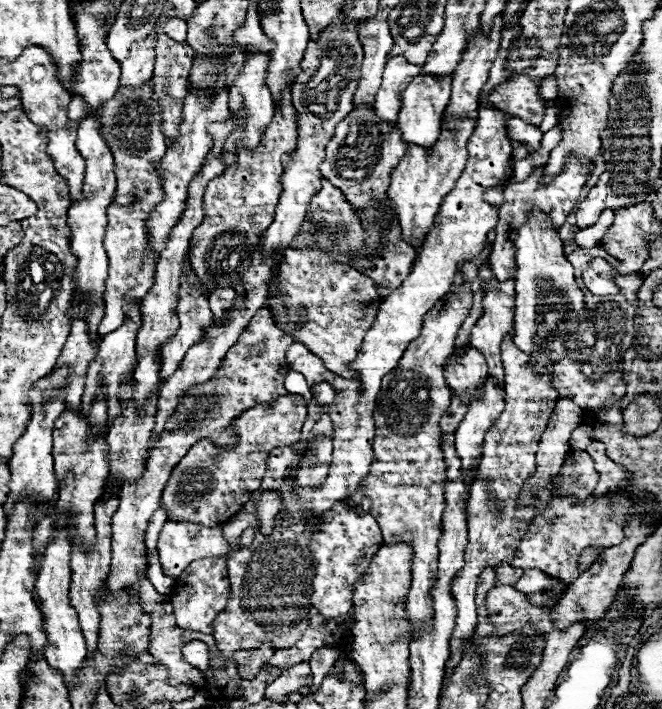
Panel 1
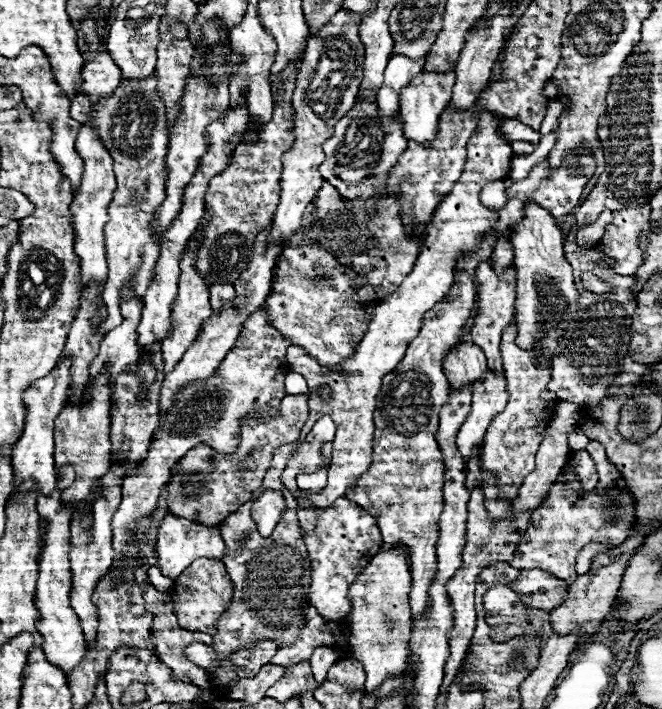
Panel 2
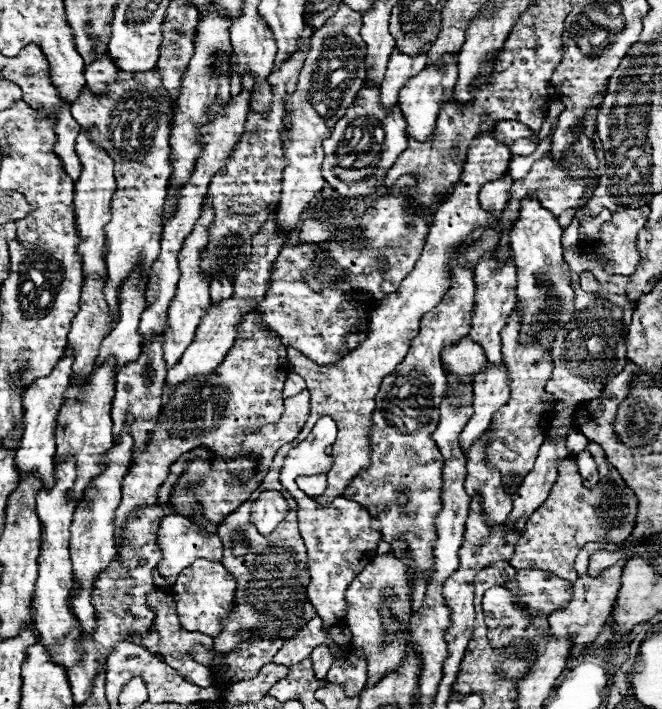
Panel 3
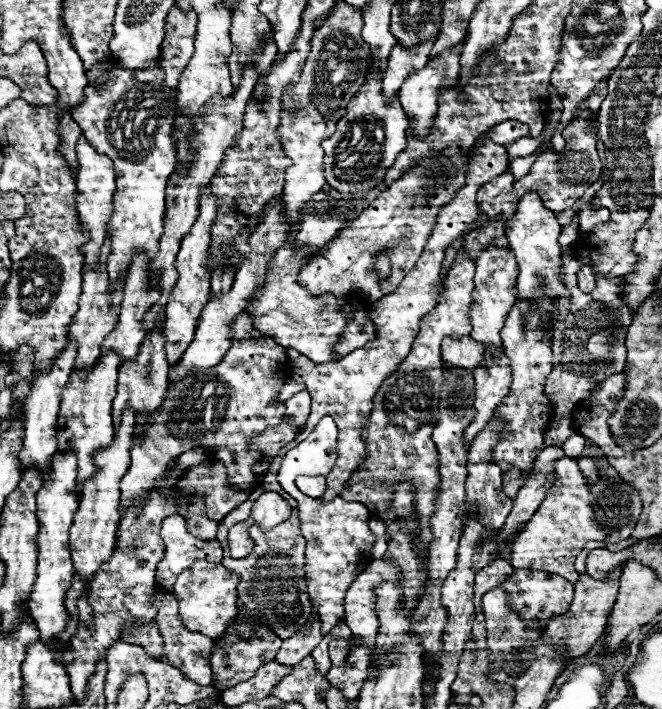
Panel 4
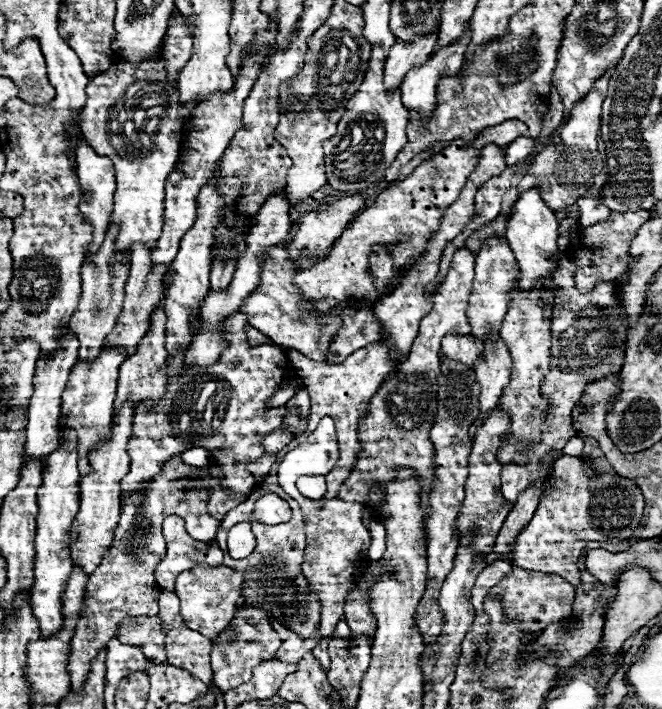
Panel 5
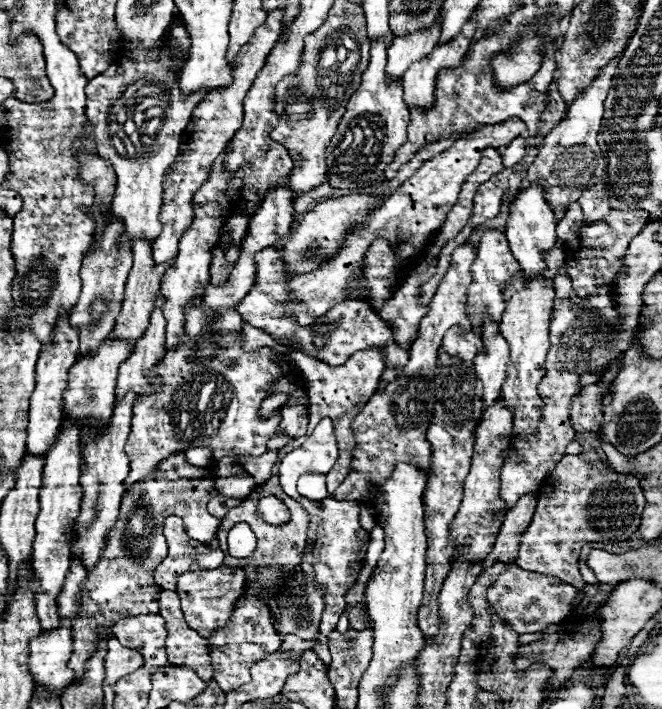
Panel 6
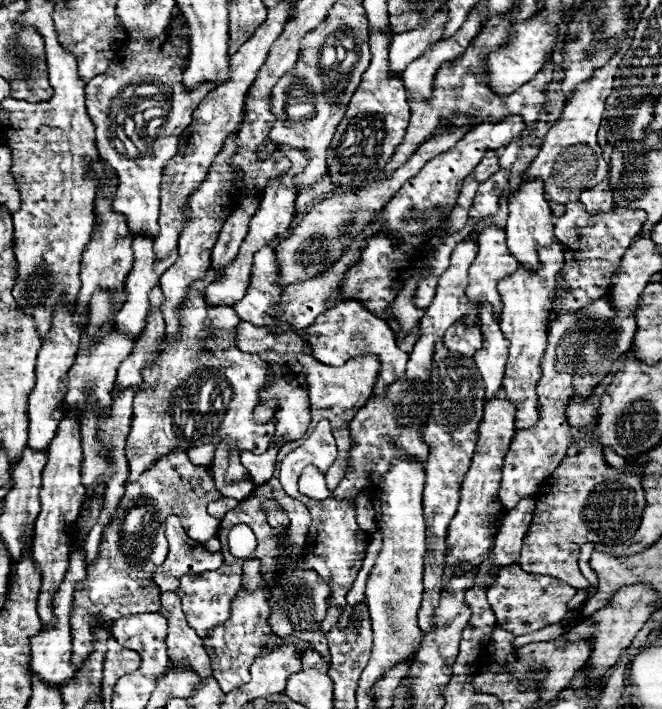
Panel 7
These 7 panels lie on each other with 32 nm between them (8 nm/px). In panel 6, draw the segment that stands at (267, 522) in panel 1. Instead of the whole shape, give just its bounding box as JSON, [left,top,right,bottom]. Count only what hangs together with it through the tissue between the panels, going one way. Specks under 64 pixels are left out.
[260,500,290,526]

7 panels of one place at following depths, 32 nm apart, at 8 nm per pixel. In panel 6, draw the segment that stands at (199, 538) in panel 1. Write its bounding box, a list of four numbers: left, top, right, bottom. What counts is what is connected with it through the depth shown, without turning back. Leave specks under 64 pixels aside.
[154,516,224,590]

